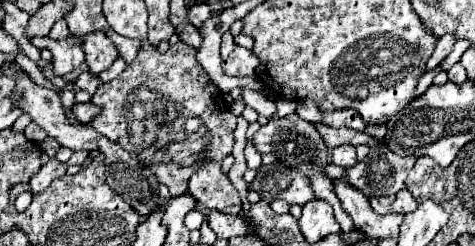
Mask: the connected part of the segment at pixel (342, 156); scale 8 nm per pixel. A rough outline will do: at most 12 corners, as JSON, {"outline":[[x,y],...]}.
{"outline":[[348,144],[332,150],[332,162],[344,168],[356,164],[356,148]]}

